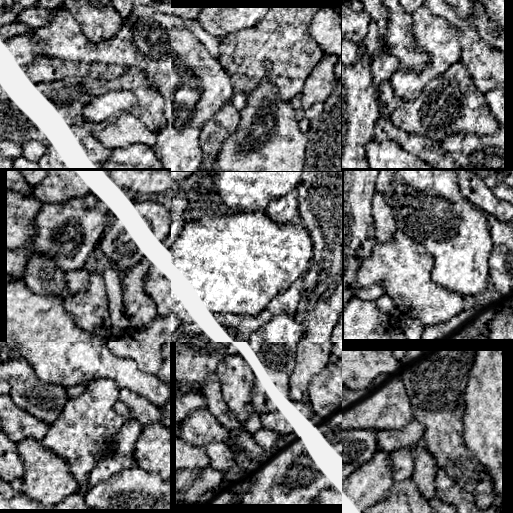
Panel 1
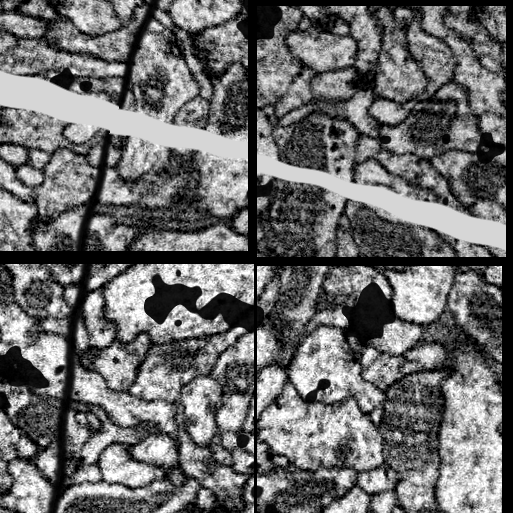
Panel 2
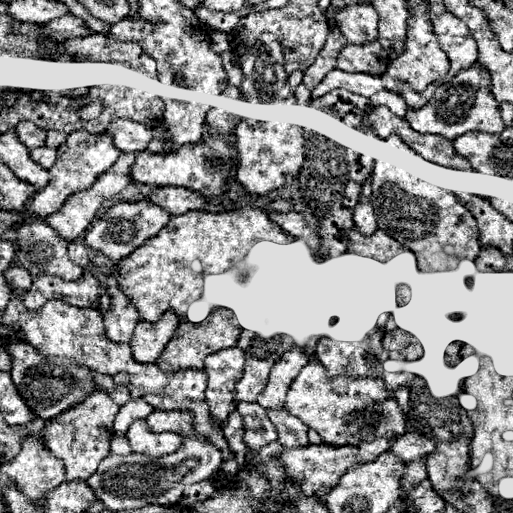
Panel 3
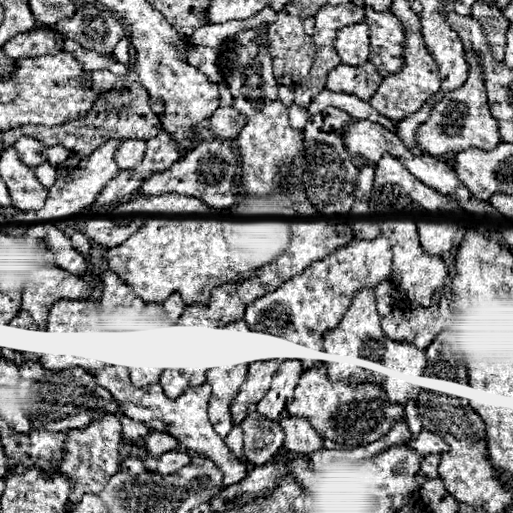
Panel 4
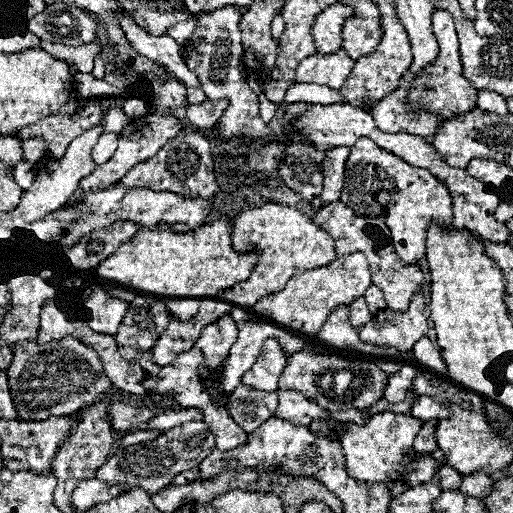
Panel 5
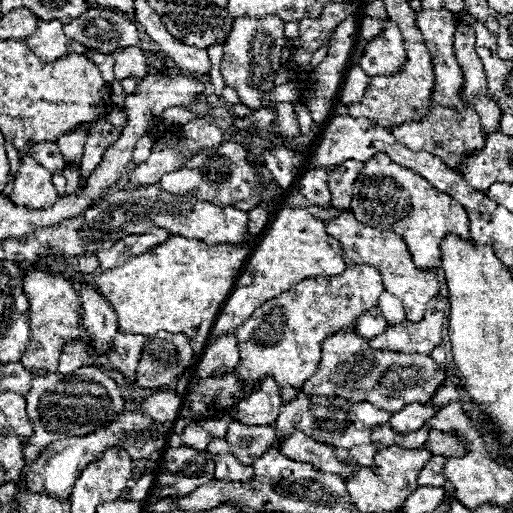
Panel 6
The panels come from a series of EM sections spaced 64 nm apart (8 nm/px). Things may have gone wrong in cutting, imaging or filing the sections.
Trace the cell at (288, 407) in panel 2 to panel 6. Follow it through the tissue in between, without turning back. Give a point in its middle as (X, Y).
(332, 420)

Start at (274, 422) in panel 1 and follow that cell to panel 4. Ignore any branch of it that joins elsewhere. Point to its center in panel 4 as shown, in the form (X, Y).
(300, 437)

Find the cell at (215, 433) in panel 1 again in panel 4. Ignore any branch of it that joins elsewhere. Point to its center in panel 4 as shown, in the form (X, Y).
(157, 443)

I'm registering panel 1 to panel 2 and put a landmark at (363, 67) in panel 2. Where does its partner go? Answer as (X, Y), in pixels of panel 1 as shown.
(377, 43)

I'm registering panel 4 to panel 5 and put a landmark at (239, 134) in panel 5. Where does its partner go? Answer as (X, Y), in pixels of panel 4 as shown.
(268, 141)

